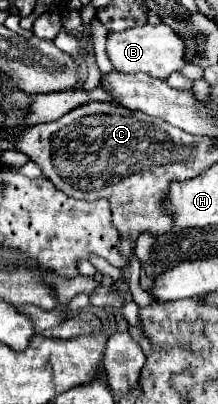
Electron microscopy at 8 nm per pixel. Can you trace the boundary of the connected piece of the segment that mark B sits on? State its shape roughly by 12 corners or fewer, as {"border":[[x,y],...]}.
{"border":[[169,25],[107,35],[121,73],[167,79],[181,71],[185,43]]}

